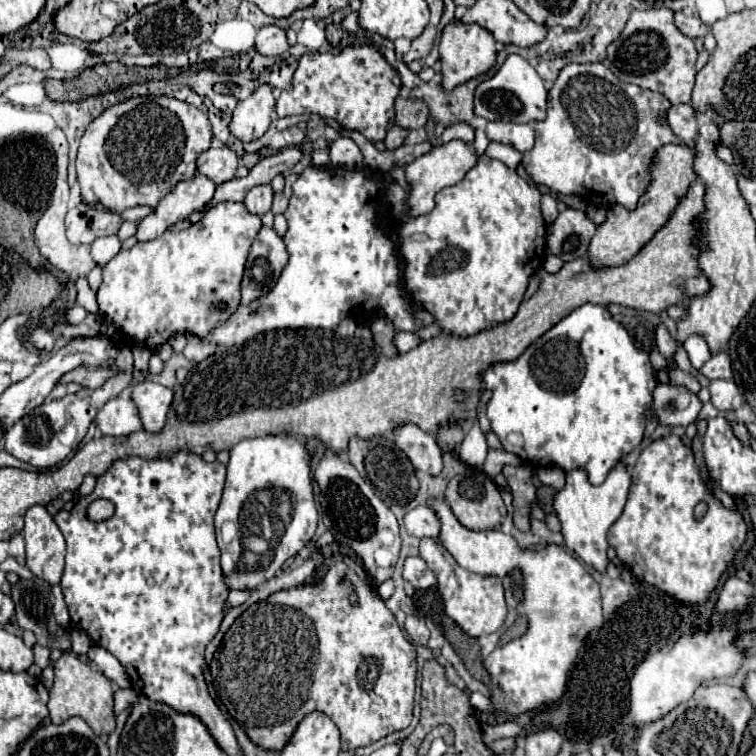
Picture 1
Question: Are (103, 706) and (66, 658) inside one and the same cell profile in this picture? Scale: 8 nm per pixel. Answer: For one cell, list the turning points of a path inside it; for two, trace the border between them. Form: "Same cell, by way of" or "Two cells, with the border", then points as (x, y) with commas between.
Same cell, by way of (97, 684), (77, 669)

